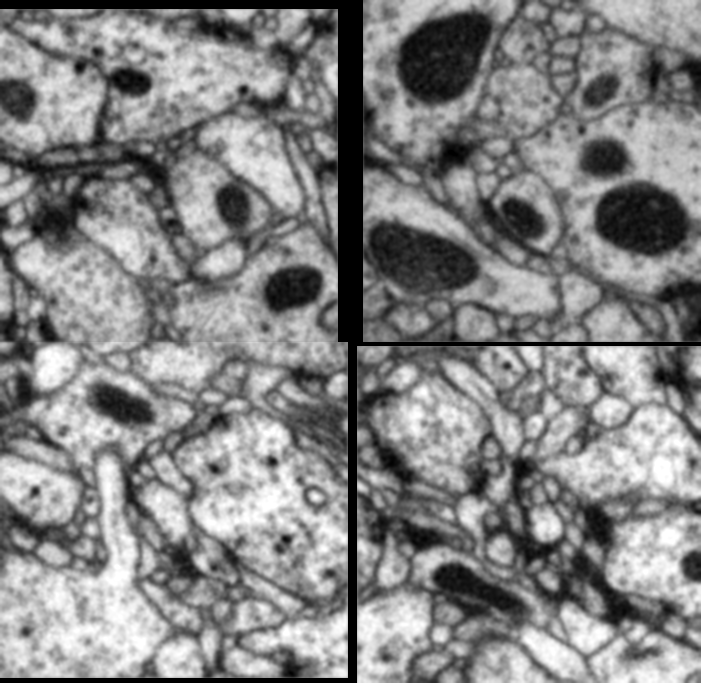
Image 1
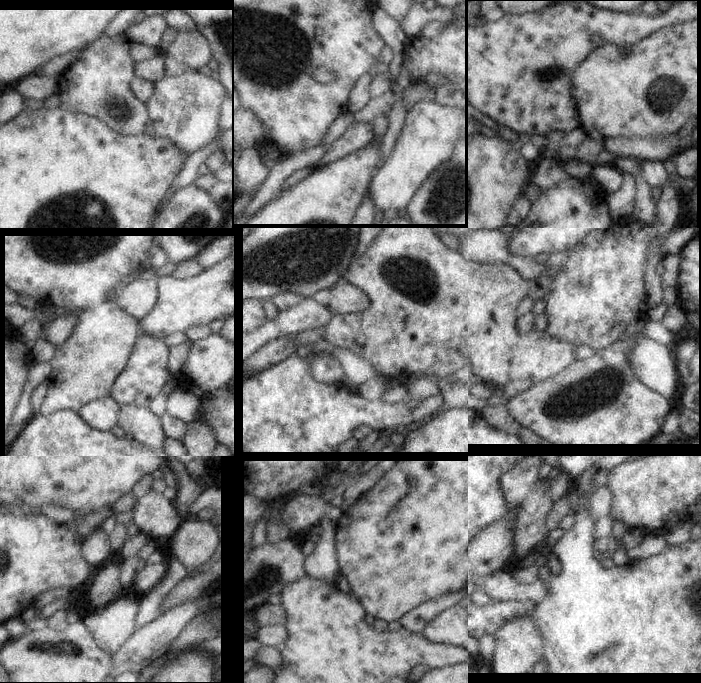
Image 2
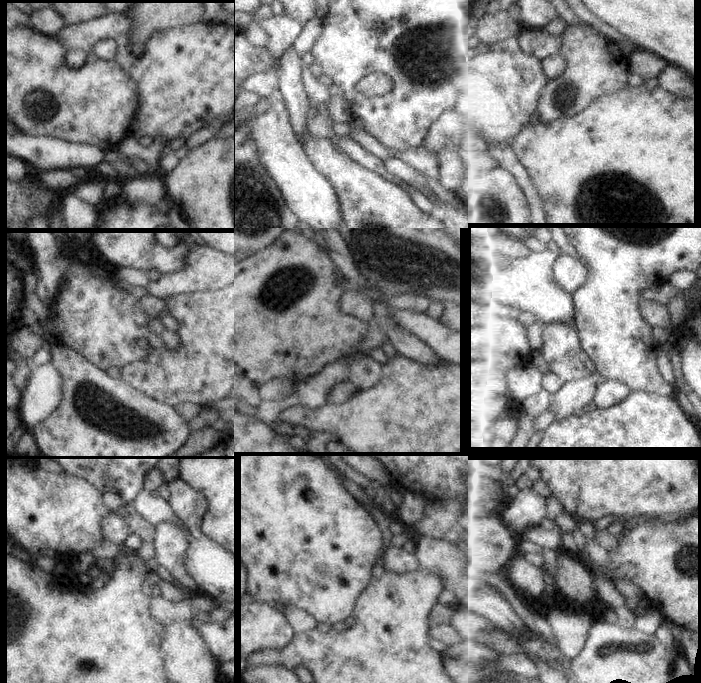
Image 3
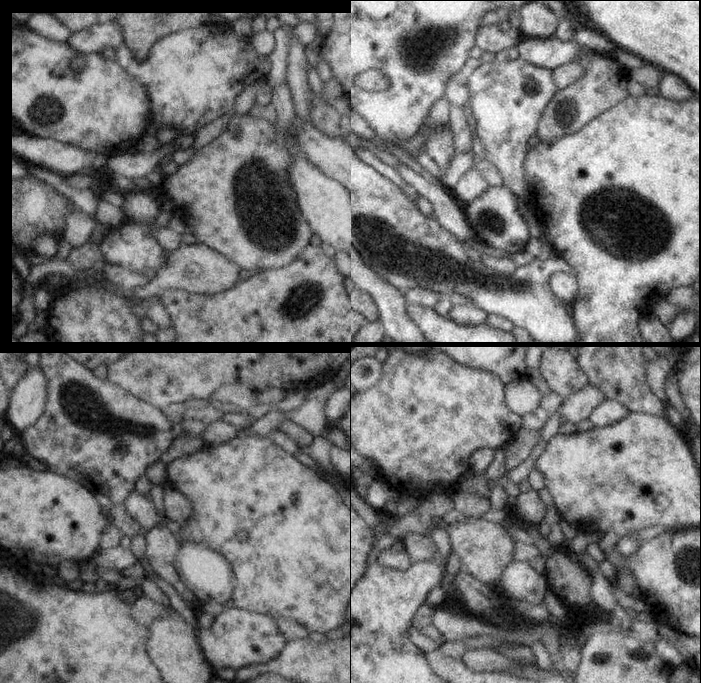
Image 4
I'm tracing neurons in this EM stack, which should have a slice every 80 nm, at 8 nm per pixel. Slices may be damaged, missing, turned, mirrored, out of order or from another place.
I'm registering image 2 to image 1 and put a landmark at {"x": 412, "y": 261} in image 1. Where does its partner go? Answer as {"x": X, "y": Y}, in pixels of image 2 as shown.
{"x": 309, "y": 257}

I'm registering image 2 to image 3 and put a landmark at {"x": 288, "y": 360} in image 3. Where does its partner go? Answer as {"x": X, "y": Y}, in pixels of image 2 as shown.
{"x": 414, "y": 354}

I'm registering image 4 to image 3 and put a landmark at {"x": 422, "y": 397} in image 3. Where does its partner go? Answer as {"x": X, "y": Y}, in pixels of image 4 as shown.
{"x": 427, "y": 400}

